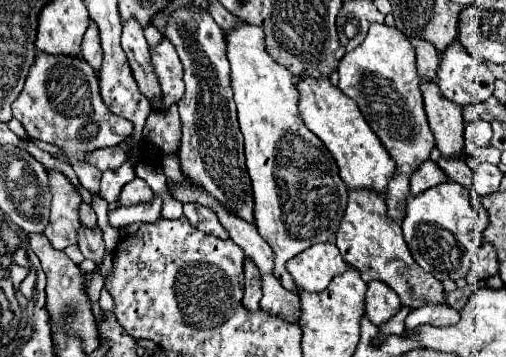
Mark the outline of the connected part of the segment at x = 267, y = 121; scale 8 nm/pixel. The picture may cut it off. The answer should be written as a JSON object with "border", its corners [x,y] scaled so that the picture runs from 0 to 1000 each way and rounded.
{"border":[[[476,64],[468,81],[449,92],[449,160],[457,176],[457,244],[464,261],[472,350],[484,384],[488,485],[496,496],[500,557],[504,557],[504,580],[500,580],[504,630],[516,664],[532,681],[532,692],[543,709],[540,770],[551,782],[551,793],[563,810],[591,821],[591,804],[583,798],[579,776],[567,765],[563,737],[587,709],[595,709],[599,697],[623,681],[654,675],[662,664],[686,580],[686,524],[666,485],[670,473],[650,417],[603,356],[587,305],[591,261],[579,238],[579,210],[532,160],[532,148],[524,143],[516,81],[504,81],[504,70]]]}

